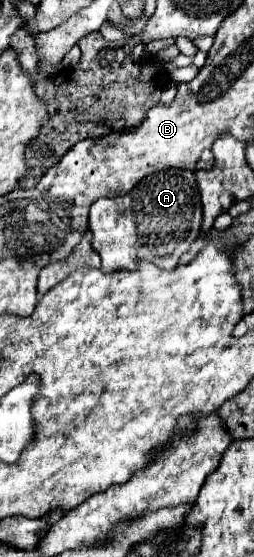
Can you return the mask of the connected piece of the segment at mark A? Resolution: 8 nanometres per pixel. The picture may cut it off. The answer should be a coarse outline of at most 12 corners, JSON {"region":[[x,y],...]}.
{"region":[[195,173],[91,205],[105,273],[173,269],[201,231]]}

